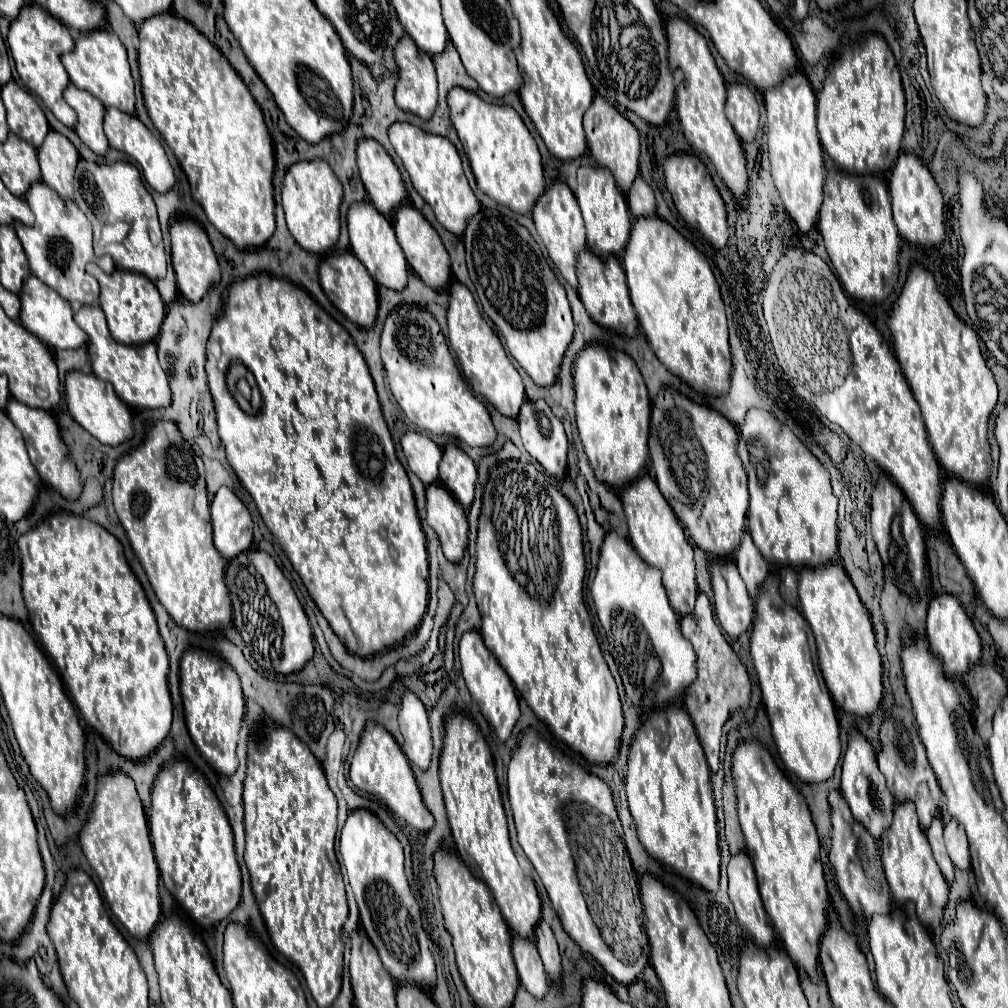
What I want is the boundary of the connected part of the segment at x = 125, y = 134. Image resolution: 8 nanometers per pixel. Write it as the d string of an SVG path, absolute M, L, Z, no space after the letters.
M108 108L108 110L106 110L106 118L104 118L104 132L106 132L108 142L110 142L112 148L116 148L116 150L128 154L128 156L140 166L142 176L146 178L146 182L148 182L158 194L166 194L166 192L174 186L174 182L176 182L174 170L172 170L170 162L168 162L168 156L166 156L164 148L162 148L162 144L158 142L156 136L152 136L152 132L150 132L136 116L130 116L130 114L120 112L120 110L116 110L116 108Z

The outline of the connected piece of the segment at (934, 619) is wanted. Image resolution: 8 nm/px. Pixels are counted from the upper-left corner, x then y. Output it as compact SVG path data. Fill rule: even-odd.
M938 594L932 598L928 606L928 616L926 616L926 638L930 652L942 660L942 670L948 678L954 676L964 676L968 670L980 660L982 646L980 646L980 636L972 626L972 620L968 618L966 610L960 606L958 598L952 594Z

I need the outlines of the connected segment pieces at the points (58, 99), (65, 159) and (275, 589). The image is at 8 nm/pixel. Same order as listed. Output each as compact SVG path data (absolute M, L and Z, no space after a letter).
M26 4L20 10L20 16L16 20L12 20L12 24L10 24L8 48L12 52L16 70L22 78L22 82L26 84L26 88L32 90L36 96L40 96L42 102L52 110L52 114L62 124L66 124L68 128L74 128L76 112L72 112L72 108L68 108L68 104L64 102L64 96L62 96L62 92L70 80L60 62L62 54L74 50L74 40L72 40L70 30L60 20L50 16L44 8L40 8L38 4Z
M50 130L44 144L38 148L38 160L40 160L40 170L42 170L42 182L48 184L52 190L58 192L64 200L74 198L74 170L78 164L78 150L74 144Z
M248 550L246 552L246 558L252 562L252 566L256 568L256 572L262 576L264 584L266 584L266 590L268 590L268 596L272 598L272 602L276 604L278 608L278 614L280 614L280 624L282 624L282 630L284 630L284 636L282 636L282 658L280 658L280 664L278 664L278 672L280 674L290 674L290 672L296 672L300 670L314 654L314 644L312 644L312 630L310 630L310 624L308 624L308 618L290 586L290 582L284 578L284 574L280 572L280 568L276 566L276 562L272 560L270 554L266 552L260 552L260 550Z

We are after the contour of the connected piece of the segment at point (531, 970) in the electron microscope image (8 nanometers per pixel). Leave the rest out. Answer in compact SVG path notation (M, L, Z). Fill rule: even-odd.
M514 936L512 954L514 954L516 968L518 968L520 984L534 998L544 998L548 992L548 978L546 978L540 954L536 952L536 944L532 940L524 940L520 936Z

